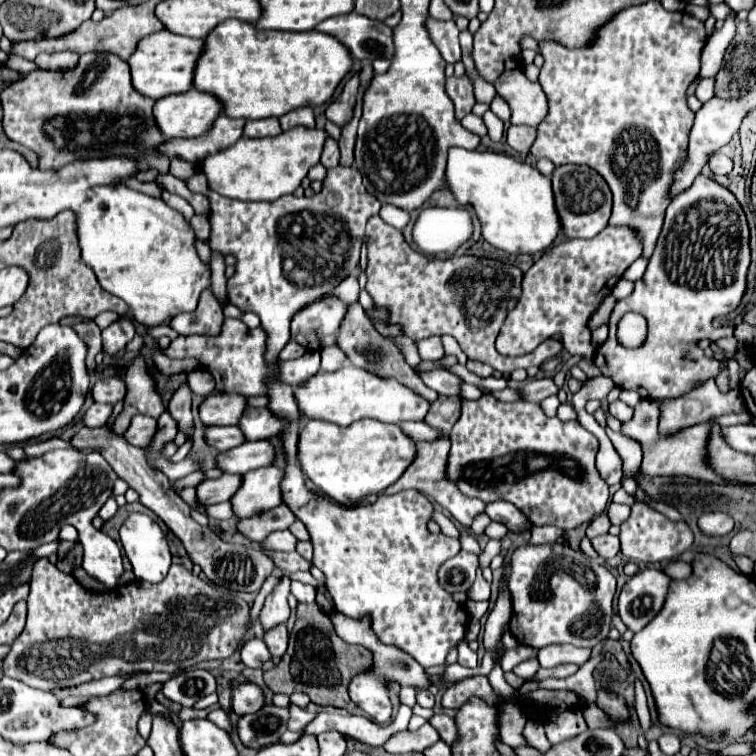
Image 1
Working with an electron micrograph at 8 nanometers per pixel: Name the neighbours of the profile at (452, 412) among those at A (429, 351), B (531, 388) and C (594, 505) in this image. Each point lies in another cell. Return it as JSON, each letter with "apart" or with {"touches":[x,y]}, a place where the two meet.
{"A":"apart","B":"apart","C":{"touches":[458,418]}}

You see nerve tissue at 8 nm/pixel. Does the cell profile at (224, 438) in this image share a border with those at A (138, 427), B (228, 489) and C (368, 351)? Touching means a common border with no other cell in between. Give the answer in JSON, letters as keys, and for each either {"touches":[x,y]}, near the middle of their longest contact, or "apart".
{"A":"apart","B":"apart","C":"apart"}

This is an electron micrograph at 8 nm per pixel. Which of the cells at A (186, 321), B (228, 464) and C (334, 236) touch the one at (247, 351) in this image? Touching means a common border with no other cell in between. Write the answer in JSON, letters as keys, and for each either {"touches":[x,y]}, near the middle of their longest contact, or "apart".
{"A":{"touches":[206,335]},"B":"apart","C":{"touches":[266,347]}}

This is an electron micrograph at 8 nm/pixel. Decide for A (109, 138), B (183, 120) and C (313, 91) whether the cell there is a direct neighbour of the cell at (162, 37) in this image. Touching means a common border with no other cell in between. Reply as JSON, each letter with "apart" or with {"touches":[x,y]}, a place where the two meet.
{"A":{"touches":[135,87]},"B":{"touches":[174,94]},"C":{"touches":[197,63]}}

